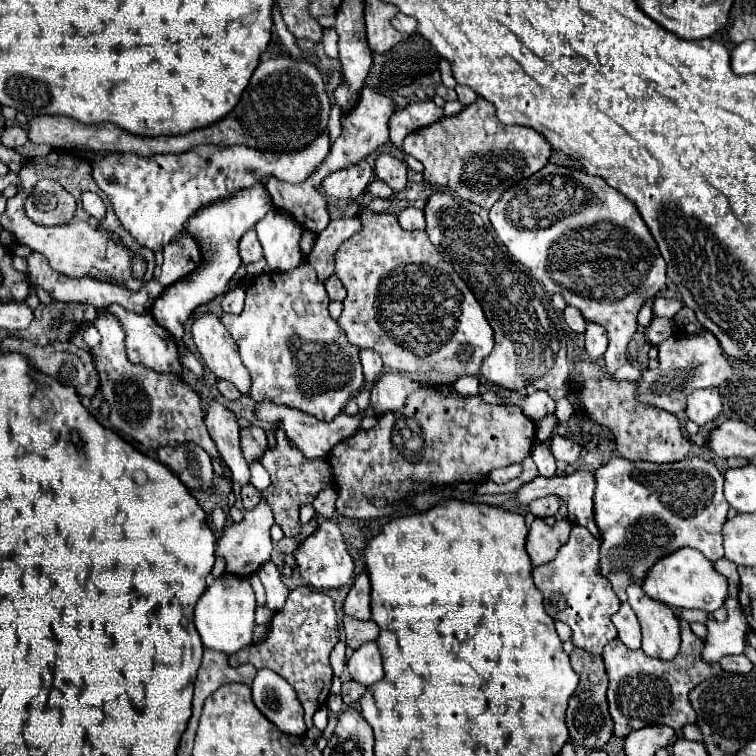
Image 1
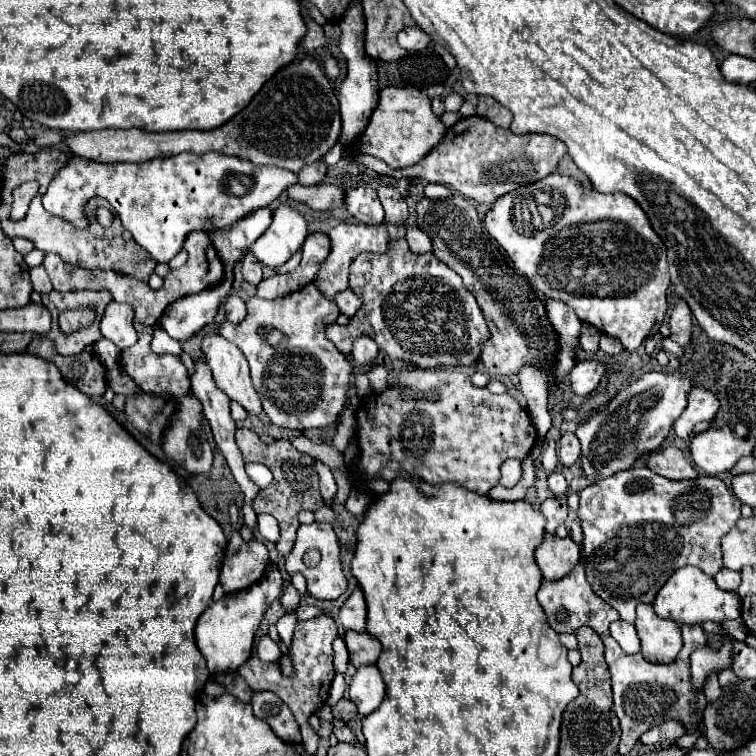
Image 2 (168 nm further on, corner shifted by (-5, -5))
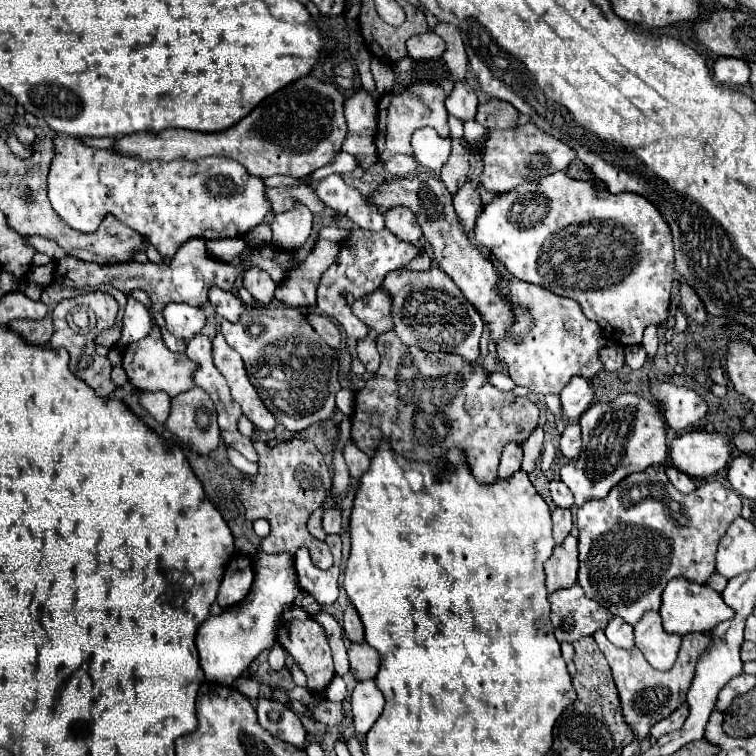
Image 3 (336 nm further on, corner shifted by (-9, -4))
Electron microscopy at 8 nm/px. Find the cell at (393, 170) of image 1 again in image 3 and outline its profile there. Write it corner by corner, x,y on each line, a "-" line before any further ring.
399,205
399,207
385,211
385,227
397,237
401,237
403,241
417,243
421,239
421,227
417,223
417,217
407,207

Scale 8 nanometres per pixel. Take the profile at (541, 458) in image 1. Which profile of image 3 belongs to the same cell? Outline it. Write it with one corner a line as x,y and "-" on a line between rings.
559,479
551,481
551,497
557,507
573,507
573,493

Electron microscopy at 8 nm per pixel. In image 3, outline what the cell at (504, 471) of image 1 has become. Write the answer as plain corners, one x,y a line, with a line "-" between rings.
509,443
503,449
503,457
499,463
499,479
509,479
513,473
519,471
521,467
521,457
523,457
523,449
517,443

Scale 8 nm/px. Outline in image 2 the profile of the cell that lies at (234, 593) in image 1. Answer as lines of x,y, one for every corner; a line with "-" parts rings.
271,564
259,582
255,582
253,586
249,586
241,592
225,594
219,602
213,602
199,616
197,626
195,626
195,642
197,642
199,652
207,660
207,668
211,674
237,672
237,668
249,660
255,632
257,632
267,608
279,598
283,582
285,580
283,580
277,564

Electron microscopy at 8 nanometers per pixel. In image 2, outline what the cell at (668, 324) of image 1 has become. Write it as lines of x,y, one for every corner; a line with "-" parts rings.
679,300
671,312
669,318
669,328
671,328
671,340
689,346
691,344
691,334
693,334
693,314
687,306
685,300

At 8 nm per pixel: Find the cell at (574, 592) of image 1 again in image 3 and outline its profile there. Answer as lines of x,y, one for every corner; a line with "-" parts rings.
579,583
567,589
557,589
549,595
551,621
557,641
577,641
581,635
593,635
613,619
613,613
597,601
585,597

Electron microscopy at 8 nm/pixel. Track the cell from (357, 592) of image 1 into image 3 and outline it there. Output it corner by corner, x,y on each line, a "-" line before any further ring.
351,603
347,605
345,615
343,615
343,629
345,629
345,633
347,633
347,637
349,637
351,641
363,641
363,635
365,635
363,623
361,623
361,619
359,619
357,609
355,609

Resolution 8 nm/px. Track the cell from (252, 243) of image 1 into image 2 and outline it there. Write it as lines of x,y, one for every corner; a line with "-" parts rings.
245,254
243,260
241,260
241,272
243,272
243,278
257,286
261,280
263,280
263,274
261,274
261,264
257,262
257,258
253,254

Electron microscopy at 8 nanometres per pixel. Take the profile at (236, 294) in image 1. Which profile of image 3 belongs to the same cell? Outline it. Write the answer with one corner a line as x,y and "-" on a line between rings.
217,287
209,289
209,301
211,301
215,313
231,323
235,323
241,317
241,313
245,311
245,303
237,295
233,295
231,291
217,289

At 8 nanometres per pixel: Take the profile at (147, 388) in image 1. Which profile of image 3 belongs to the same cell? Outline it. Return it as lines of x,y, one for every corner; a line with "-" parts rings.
127,297
119,345
131,345
133,341
143,339
149,333
149,329
151,329
151,313
147,311
147,307
141,301

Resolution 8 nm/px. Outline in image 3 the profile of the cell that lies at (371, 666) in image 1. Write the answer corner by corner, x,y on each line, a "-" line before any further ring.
373,679
359,681
351,693
351,709
357,733
367,733
383,711
383,693

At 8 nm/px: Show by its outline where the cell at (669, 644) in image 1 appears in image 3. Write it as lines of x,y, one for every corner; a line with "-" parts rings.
649,611
635,625
635,645
643,651
645,659
655,669
665,671
671,669
673,663
677,661
681,637
675,633
665,633
659,613

